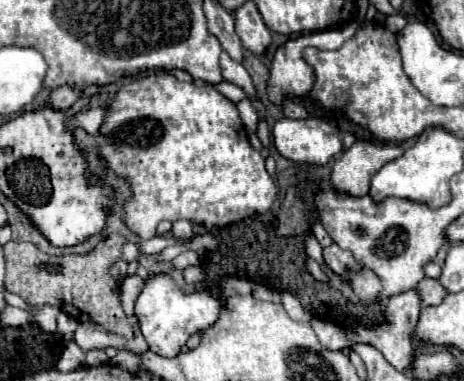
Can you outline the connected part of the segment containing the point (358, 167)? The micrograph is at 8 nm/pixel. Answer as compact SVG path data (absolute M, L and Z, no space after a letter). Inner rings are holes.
M356 140L354 146L342 152L342 156L332 166L332 186L340 188L342 192L352 192L352 196L366 196L370 190L370 178L388 162L400 158L404 148L398 144L374 144L368 140Z

